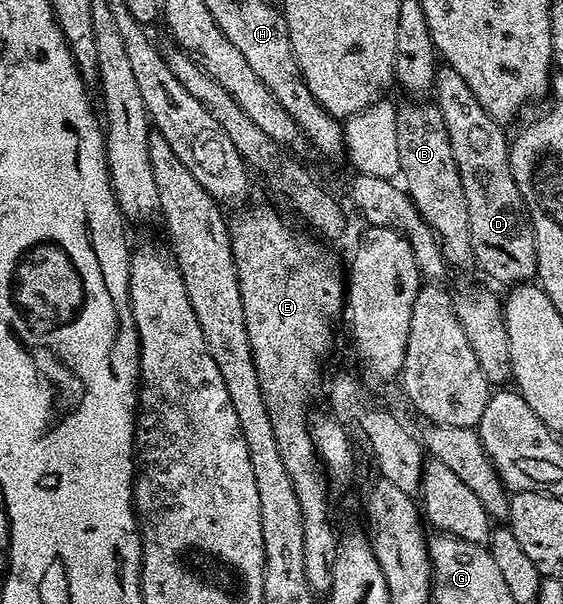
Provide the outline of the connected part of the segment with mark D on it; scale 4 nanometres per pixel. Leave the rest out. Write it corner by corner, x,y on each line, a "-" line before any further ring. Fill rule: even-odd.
440,68
433,89
436,94
439,92
437,104
465,189
470,242
473,243
476,264
483,265
488,275
499,283
516,285
530,282
538,272
536,237
527,205
517,191
517,183
509,167
509,137
503,134
504,126
487,114
481,103
477,103
473,91
469,91
469,83
465,83
457,71

